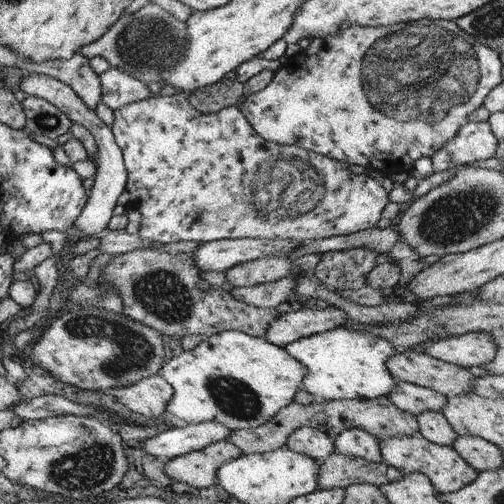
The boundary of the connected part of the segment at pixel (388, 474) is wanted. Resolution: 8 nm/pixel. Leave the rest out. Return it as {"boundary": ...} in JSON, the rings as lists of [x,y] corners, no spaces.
{"boundary":[[[334,452],[318,466],[318,490],[346,489],[354,484],[372,484],[376,487],[398,482],[403,472],[388,464],[374,463]]]}

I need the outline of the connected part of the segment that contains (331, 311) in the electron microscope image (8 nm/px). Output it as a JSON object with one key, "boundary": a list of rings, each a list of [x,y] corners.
{"boundary":[[[303,306],[296,312],[281,314],[272,320],[266,328],[264,340],[278,348],[285,348],[296,340],[346,326],[348,320],[346,312],[340,308],[330,306],[322,310],[310,310]]]}

